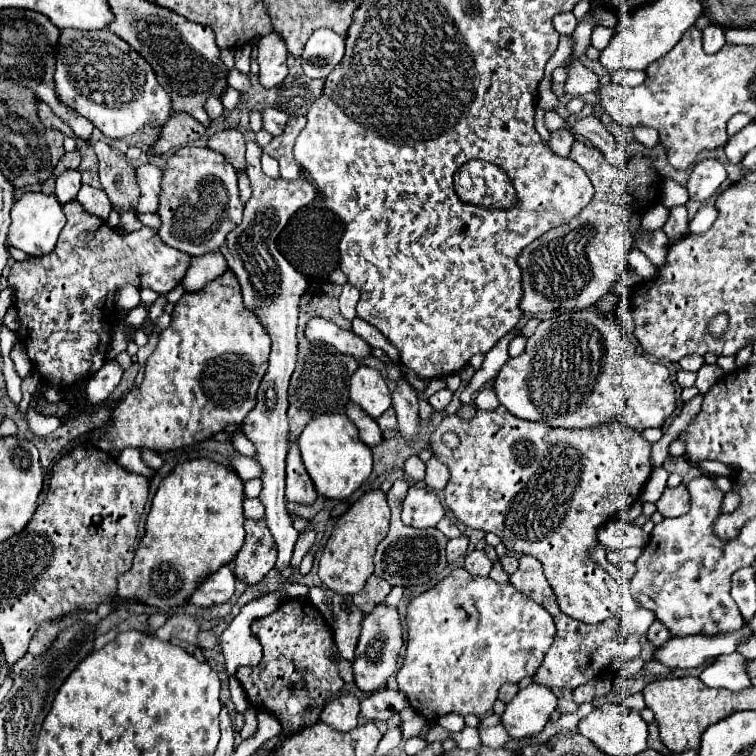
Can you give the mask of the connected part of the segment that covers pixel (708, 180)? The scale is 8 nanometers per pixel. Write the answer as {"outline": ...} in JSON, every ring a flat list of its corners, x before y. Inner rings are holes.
{"outline":[[718,158,700,160,694,166,690,180,686,184,690,200,698,200,698,202,708,200,718,191,720,185,726,180,726,176,728,176,726,168]]}

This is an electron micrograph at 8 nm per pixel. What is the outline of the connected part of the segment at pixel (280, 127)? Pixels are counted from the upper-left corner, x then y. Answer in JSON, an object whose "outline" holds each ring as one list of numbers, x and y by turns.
{"outline":[[266,108,262,112,262,118,264,118,264,130,268,130,272,136,278,136,284,132,284,126,290,116,278,108]]}

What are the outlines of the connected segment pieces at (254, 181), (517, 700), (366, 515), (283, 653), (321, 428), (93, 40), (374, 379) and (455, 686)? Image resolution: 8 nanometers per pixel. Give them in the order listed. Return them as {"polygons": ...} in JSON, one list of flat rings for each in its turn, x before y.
{"polygons":[[[246,142,246,174,250,178,250,184,252,184,252,198,246,202,244,206,244,218,240,222,240,226,236,226,232,230,232,234,228,234,228,246,224,246,224,258,228,262,228,268,236,274,240,286,242,286,242,296,244,296,244,306,250,308,262,322,262,326,266,328,270,340,272,340,272,352,270,352,270,366,268,366,268,372,266,376,262,378,262,384,260,384,260,390,258,390,258,396,256,396,256,406,248,412,248,416,244,418,242,422,242,430,246,434,246,438,254,444,256,448,256,454,254,454,254,460,260,464,262,468,262,492,260,492,260,502,264,504,266,508,266,524,274,536,274,542,276,542,276,548,278,548,278,560,276,560,276,566,274,570,276,572,282,572,288,564,290,564,290,558,292,558,292,552,294,552,294,544,298,540,298,532,294,530,292,526,292,518,288,516,286,512,286,500,284,500,284,484,286,484,286,454,288,454,288,448,290,448,290,442,288,442,288,434,290,434,290,424,288,424,288,418,286,418,286,410,288,410,288,382,290,382,290,376,294,372,294,364,296,364,296,324,298,324,298,300,300,296,306,292,308,288,308,282,306,278,284,258,282,250,278,250,278,236,280,232,286,228,288,220,292,218,294,212,298,212,300,208,308,206,314,196,316,196,316,188,314,184,308,180,308,178,298,178,294,182,288,182,284,178,270,178,262,172,260,168,260,156,262,156,262,148,256,144,256,142]],[[530,684,522,688,512,702,506,704,502,714,502,726,510,738,526,738,544,730,550,714,556,708,558,698,554,692,540,684]],[[370,490,364,496,360,496,334,524,332,536,326,542,322,556,320,556,320,568,318,576,330,590,346,596,356,594,364,588,368,576,374,572,372,556,376,552,376,546,386,538,388,534,388,522,390,522,390,508,386,502,386,492]],[[288,598,270,616,254,620,252,634,262,640,262,662,258,666,240,666,236,672,252,706,270,710,292,734,318,722,324,704,344,686,336,668,332,630,322,614,308,598]],[[324,414,314,418,300,434,298,446,314,488,324,498,348,498,372,472,372,450,358,438,358,430,346,414]],[[60,30,60,38,56,44,56,96,60,102,88,118,96,128,102,130,104,136,120,140,136,130,150,126,160,128,168,116,170,116,170,96,164,92,164,88,154,78,154,72,150,64,136,52,132,46,128,46,122,38,118,38,110,30]],[[360,366,350,378,350,400,362,406,362,410,378,418,390,408,390,390,378,370]],[[464,568,452,570,434,588,416,596,408,606,406,626,408,644,402,668,396,674,398,690,406,694,410,706,426,720,438,720,450,712,460,716,486,714,492,710,502,684,520,682,538,670,556,634,552,616,528,600,528,596,520,594,510,582,498,584,486,576,478,578]]]}

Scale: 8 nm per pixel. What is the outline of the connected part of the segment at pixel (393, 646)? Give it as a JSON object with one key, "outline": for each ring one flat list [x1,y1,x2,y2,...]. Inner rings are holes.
{"outline":[[382,602,382,606,374,606,374,610,368,612,362,622,362,634,358,640,356,660,354,660,356,686,362,692,374,692,374,690,380,690,382,686,386,686,386,680,396,670,396,660,398,660,400,648,402,648,400,614,396,608,390,608,390,606,386,606,386,602]]}

